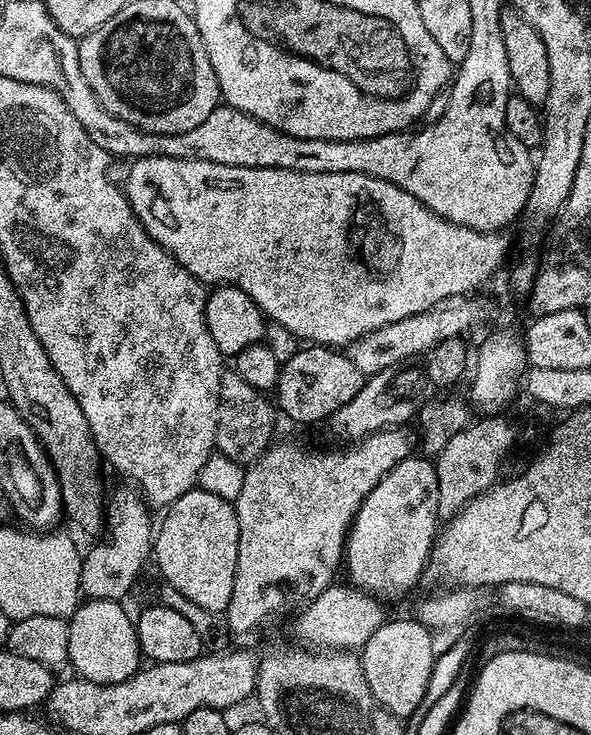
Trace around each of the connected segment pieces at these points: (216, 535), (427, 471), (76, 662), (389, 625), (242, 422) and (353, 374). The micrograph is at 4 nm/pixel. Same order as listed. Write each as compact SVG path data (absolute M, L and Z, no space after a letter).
M194 487L182 498L178 498L163 513L164 521L159 521L154 532L154 553L156 564L160 567L163 579L174 590L186 594L190 602L202 606L202 610L227 613L230 606L230 596L234 594L234 574L238 566L238 546L240 545L240 531L238 518L233 501L218 498L218 494L210 494L202 487Z
M420 454L407 456L366 494L358 514L352 519L346 541L347 579L361 592L385 601L410 591L420 576L422 580L425 575L426 561L438 531L436 516L440 515L435 463Z
M85 599L74 615L68 620L70 630L69 665L74 669L77 677L89 680L95 684L117 684L130 678L142 667L142 653L140 639L136 633L133 617L128 617L125 605L118 600L90 600Z
M391 620L381 624L378 630L374 630L374 634L370 634L359 653L360 665L366 674L373 701L379 707L390 710L390 714L407 718L418 710L423 701L438 648L432 645L433 633L419 620Z
M234 370L223 371L219 382L219 400L217 425L215 427L215 440L217 451L241 466L246 466L257 459L271 443L270 434L274 428L273 405L263 393L251 387L248 382L241 378Z
M304 346L294 354L294 358L290 358L280 366L280 377L274 389L274 400L278 408L280 403L281 410L290 419L297 420L300 424L312 424L315 420L324 422L329 416L342 410L342 406L346 406L346 402L350 402L354 394L358 394L365 379L366 377L358 370L358 366L354 366L354 362L350 362L350 358L343 351L329 350L324 346Z

